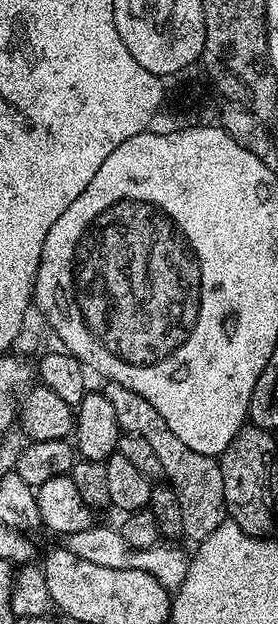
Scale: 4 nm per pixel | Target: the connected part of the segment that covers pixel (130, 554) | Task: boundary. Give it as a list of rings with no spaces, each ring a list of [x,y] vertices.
[[[91,524],[88,528],[84,528],[84,532],[69,535],[65,539],[64,546],[76,556],[80,556],[82,560],[100,564],[103,568],[124,568],[148,572],[148,576],[156,576],[156,580],[160,580],[160,584],[164,584],[164,588],[171,592],[177,591],[178,586],[184,584],[184,578],[190,568],[190,558],[178,547],[178,544],[132,548],[128,540],[124,540],[121,529],[114,527],[113,530],[110,526]]]

